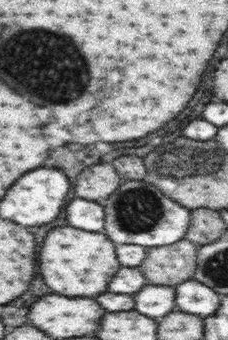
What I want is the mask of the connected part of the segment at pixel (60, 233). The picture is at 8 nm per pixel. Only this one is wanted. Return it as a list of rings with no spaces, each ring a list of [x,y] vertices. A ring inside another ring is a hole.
[[[55,228],[49,232],[43,254],[41,254],[41,266],[39,272],[45,280],[45,284],[63,296],[81,296],[81,298],[93,298],[107,290],[109,280],[119,270],[119,260],[115,256],[115,246],[111,240],[97,232],[81,232],[77,228]]]

